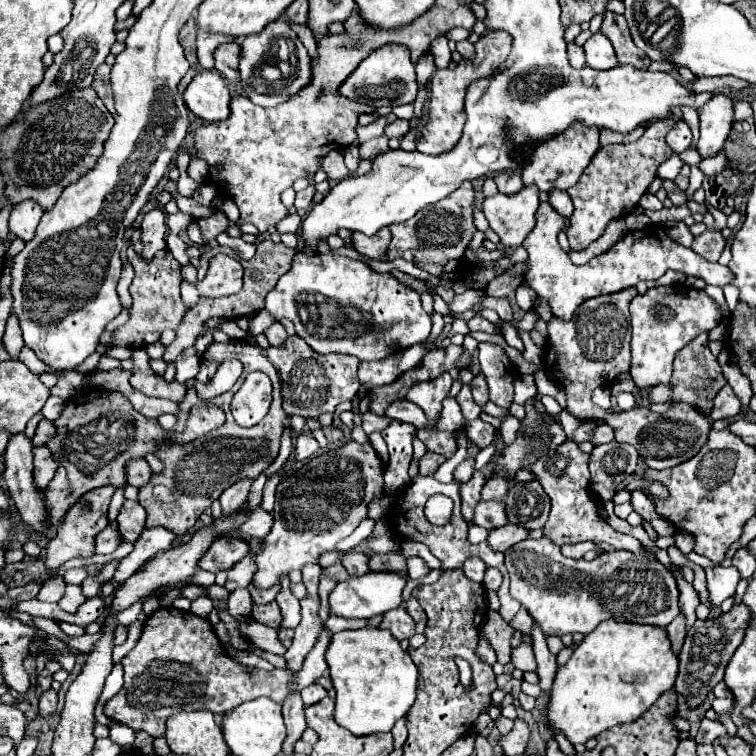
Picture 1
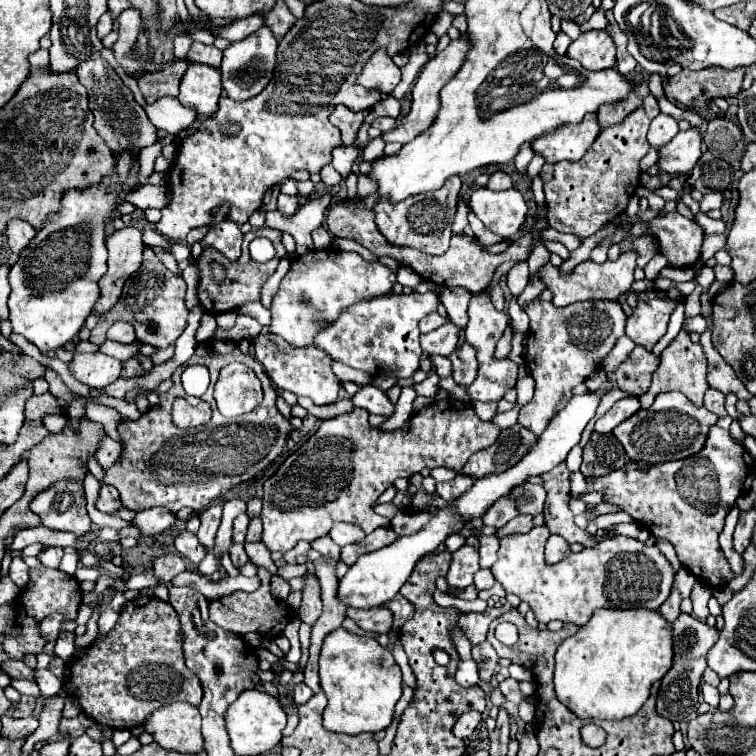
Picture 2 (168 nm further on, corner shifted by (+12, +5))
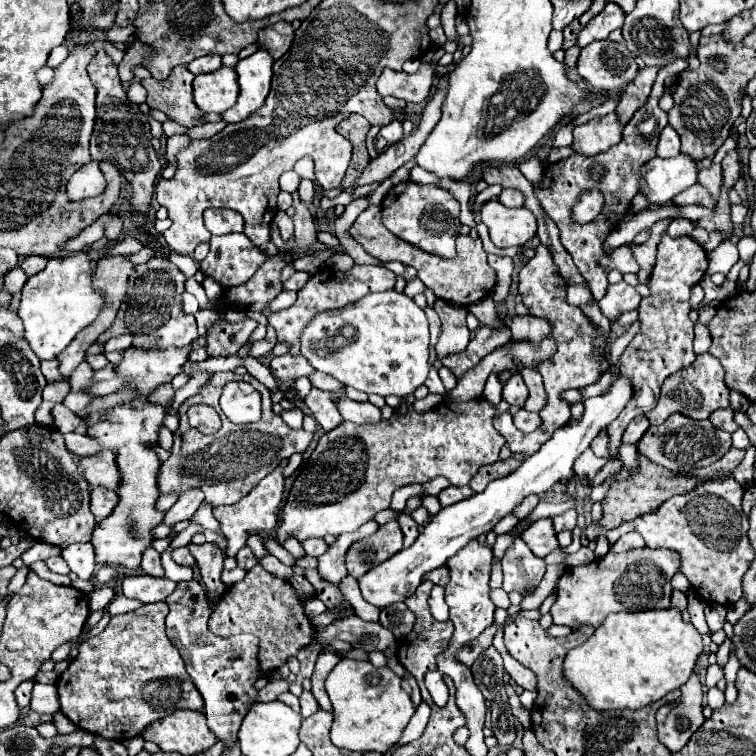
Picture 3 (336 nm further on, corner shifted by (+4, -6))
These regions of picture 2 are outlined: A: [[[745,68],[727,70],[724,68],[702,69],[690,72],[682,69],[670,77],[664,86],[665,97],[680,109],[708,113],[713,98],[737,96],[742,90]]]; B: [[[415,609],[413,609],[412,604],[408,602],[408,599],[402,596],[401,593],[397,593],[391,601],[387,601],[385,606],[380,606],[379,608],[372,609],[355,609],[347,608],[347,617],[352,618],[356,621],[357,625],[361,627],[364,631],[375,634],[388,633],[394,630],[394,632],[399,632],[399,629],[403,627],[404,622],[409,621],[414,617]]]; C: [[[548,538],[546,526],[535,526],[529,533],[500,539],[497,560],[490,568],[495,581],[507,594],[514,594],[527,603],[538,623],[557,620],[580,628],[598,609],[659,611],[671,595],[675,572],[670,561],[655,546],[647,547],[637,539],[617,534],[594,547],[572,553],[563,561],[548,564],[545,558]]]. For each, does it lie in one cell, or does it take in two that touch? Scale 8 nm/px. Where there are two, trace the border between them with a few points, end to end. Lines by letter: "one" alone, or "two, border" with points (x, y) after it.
A: one
B: two, border (384, 607), (391, 612), (393, 629)
C: one

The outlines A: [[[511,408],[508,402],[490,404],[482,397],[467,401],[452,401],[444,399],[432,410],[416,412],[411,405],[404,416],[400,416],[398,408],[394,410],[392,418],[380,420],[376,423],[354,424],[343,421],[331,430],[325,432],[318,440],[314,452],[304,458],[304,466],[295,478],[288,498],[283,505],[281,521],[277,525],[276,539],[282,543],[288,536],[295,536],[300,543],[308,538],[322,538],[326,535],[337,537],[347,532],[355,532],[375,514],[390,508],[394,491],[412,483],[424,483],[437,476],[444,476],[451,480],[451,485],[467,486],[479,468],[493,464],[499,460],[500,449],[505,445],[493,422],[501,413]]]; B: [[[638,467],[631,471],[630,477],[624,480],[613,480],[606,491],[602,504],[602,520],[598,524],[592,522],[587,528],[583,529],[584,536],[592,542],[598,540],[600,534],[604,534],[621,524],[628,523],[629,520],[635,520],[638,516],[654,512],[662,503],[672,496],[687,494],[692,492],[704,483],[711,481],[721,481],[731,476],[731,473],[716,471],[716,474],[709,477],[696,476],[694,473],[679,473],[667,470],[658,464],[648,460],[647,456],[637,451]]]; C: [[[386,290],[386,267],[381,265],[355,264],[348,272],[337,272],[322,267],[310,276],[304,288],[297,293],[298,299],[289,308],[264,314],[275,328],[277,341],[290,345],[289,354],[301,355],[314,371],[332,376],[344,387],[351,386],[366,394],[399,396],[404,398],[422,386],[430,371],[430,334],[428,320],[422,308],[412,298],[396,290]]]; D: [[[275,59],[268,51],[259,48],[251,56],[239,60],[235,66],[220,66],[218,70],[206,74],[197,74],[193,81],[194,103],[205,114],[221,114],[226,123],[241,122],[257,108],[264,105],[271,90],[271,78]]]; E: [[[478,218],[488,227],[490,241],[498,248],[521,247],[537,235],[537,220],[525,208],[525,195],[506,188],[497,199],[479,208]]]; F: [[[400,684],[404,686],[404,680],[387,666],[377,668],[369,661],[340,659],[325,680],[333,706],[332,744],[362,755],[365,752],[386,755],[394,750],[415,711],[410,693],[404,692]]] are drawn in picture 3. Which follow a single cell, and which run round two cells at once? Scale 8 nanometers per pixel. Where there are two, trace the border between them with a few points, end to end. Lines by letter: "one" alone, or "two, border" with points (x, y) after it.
A: one
B: one
C: two, border (383, 292), (368, 292), (342, 307), (318, 312), (300, 332), (298, 345), (301, 354)
D: two, border (235, 68), (239, 86), (237, 98), (221, 114)
E: two, border (496, 199), (508, 207), (524, 207)
F: one

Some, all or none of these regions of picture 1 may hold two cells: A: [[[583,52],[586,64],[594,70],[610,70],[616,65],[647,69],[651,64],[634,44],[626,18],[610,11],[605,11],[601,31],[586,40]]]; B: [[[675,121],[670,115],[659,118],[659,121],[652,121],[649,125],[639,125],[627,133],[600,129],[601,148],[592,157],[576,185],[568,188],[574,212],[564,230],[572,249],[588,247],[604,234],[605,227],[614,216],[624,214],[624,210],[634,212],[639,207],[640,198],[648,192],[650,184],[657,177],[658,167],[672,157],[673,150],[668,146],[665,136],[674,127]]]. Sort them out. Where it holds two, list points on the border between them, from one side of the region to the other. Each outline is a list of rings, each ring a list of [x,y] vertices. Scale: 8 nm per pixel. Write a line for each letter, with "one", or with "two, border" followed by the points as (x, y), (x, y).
A: two, border (601, 30), (611, 43), (619, 64)
B: two, border (647, 125), (641, 136), (633, 141), (619, 142), (601, 147)

